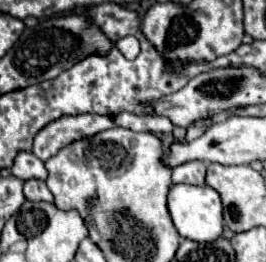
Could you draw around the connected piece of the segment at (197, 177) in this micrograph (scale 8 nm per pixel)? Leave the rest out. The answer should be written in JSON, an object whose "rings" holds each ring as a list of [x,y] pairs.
{"rings":[[[193,161],[173,169],[173,183],[205,185],[205,175],[207,175],[207,165],[203,161]]]}

